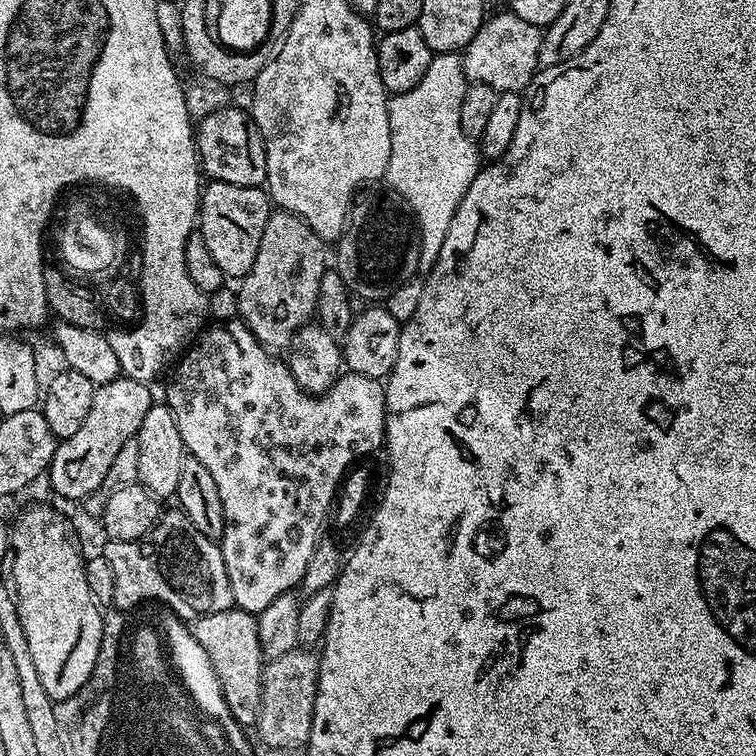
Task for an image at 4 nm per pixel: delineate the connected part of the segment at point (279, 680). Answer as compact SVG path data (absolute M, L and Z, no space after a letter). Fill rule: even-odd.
M299 646L293 648L291 652L282 654L282 658L274 658L265 663L260 714L254 725L255 731L260 731L260 740L264 743L265 749L303 749L307 745L319 673L320 661L317 653Z

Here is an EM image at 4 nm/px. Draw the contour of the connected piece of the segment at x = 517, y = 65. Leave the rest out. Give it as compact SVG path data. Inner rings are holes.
M504 10L497 16L489 15L484 25L474 34L474 38L466 45L462 53L464 61L464 76L470 82L479 82L490 86L495 92L523 93L532 80L533 74L540 68L538 54L540 53L540 37L542 30L530 22L515 16L512 11Z

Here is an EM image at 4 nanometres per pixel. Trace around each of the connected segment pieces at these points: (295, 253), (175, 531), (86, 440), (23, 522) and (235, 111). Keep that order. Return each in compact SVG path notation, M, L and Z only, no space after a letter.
M276 210L269 215L266 230L262 230L262 242L258 246L258 258L254 258L254 266L239 281L236 297L240 307L238 316L246 327L254 334L259 344L269 350L287 349L292 343L294 334L302 325L315 317L318 302L318 286L322 282L322 274L326 271L324 264L325 241L310 230L310 226L302 218L283 210Z
M179 507L165 511L156 521L152 531L141 540L121 540L119 542L105 543L102 555L106 562L110 562L110 570L114 570L114 590L119 599L128 600L131 596L141 596L144 600L157 600L157 605L169 608L177 613L185 622L195 621L198 616L206 614L218 614L233 607L232 591L230 590L230 578L226 574L226 562L219 543L194 526L190 518L180 511Z
M123 374L97 387L90 414L86 414L82 427L56 445L52 467L46 476L52 479L52 488L58 495L84 502L102 486L102 478L106 478L118 450L122 450L126 442L136 439L138 426L142 426L142 418L146 418L146 410L152 408L154 397L148 388L151 387L145 381Z
M28 508L13 523L10 528L10 565L12 564L12 584L16 599L16 613L20 616L22 630L26 634L26 646L30 646L30 654L34 658L34 666L38 666L38 678L42 681L42 686L46 694L50 694L53 702L70 699L72 695L78 694L86 686L86 682L95 672L98 662L98 654L103 640L103 615L101 605L90 594L90 586L86 586L86 574L84 573L84 561L86 552L80 549L80 540L76 537L74 529L68 525L68 520L60 512L55 512L52 508Z
M221 106L205 115L195 129L196 154L203 175L209 181L221 180L234 186L259 188L267 181L264 139L252 121L251 115L240 108Z

